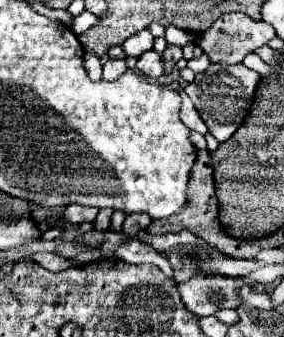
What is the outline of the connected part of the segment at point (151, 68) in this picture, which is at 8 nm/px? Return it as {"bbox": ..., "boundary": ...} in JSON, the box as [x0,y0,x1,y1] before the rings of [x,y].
{"bbox":[136,49,164,77],"boundary":[[[154,49],[152,51],[146,51],[144,55],[140,55],[138,63],[136,63],[138,71],[144,73],[146,77],[160,77],[164,73],[164,59],[160,53],[156,53]]]}

